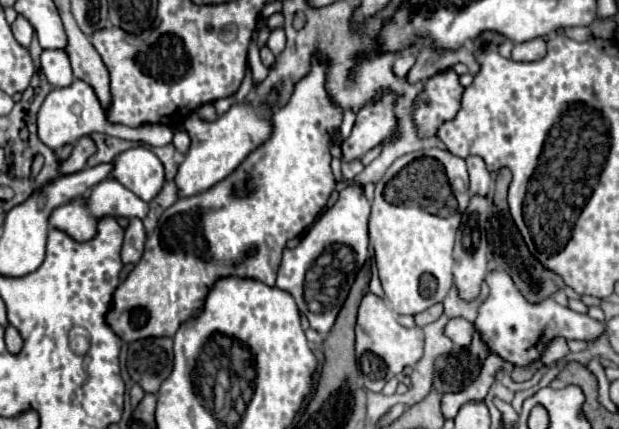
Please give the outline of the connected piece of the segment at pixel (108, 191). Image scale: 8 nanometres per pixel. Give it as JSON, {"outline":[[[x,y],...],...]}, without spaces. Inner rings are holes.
{"outline":[[[104,179],[102,183],[92,187],[88,195],[84,195],[80,199],[74,199],[74,201],[62,205],[62,207],[56,207],[50,215],[50,225],[58,231],[64,231],[74,241],[82,243],[82,241],[88,241],[96,235],[96,225],[102,217],[110,215],[110,217],[138,217],[138,219],[144,219],[146,213],[148,213],[148,203],[144,203],[140,197],[136,197],[130,189],[120,185],[116,179]]]}

